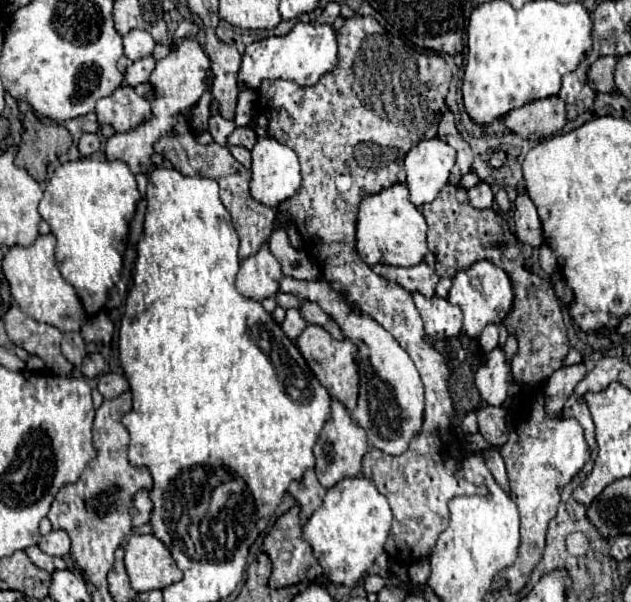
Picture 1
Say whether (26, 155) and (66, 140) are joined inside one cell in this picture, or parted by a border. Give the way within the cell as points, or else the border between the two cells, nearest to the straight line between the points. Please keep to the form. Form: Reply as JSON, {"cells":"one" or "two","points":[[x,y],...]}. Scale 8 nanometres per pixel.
{"cells":"one","points":[[46,140]]}

